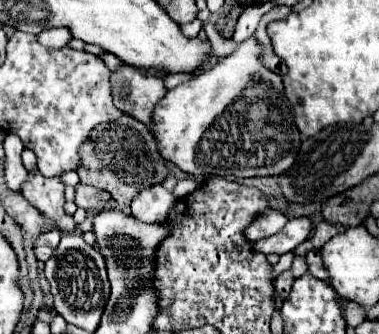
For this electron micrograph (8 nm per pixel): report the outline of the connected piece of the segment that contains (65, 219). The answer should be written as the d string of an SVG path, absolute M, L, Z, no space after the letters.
M31 172L21 188L25 200L35 206L45 218L53 220L61 232L75 232L77 224L73 222L73 216L65 212L63 190L65 184L59 178L45 178L39 172Z

